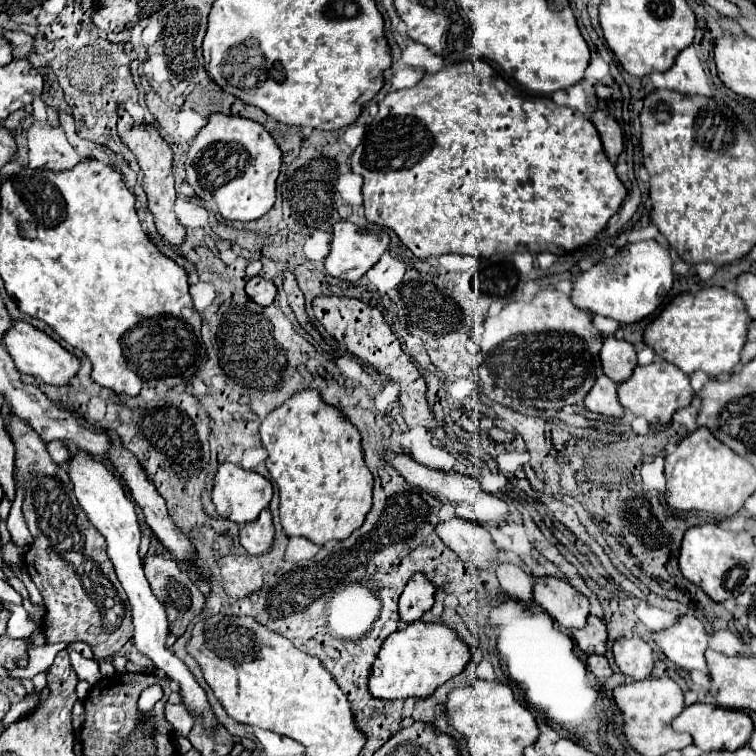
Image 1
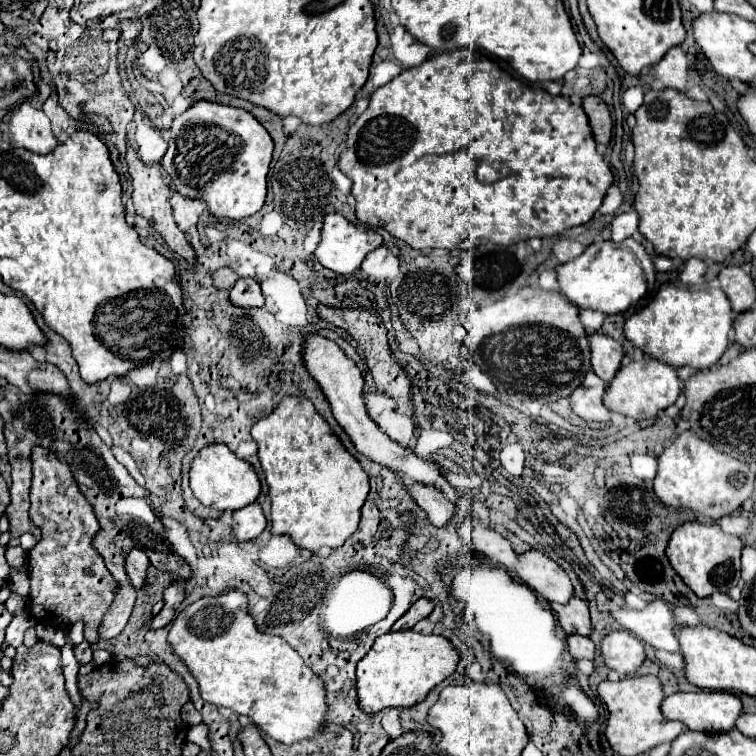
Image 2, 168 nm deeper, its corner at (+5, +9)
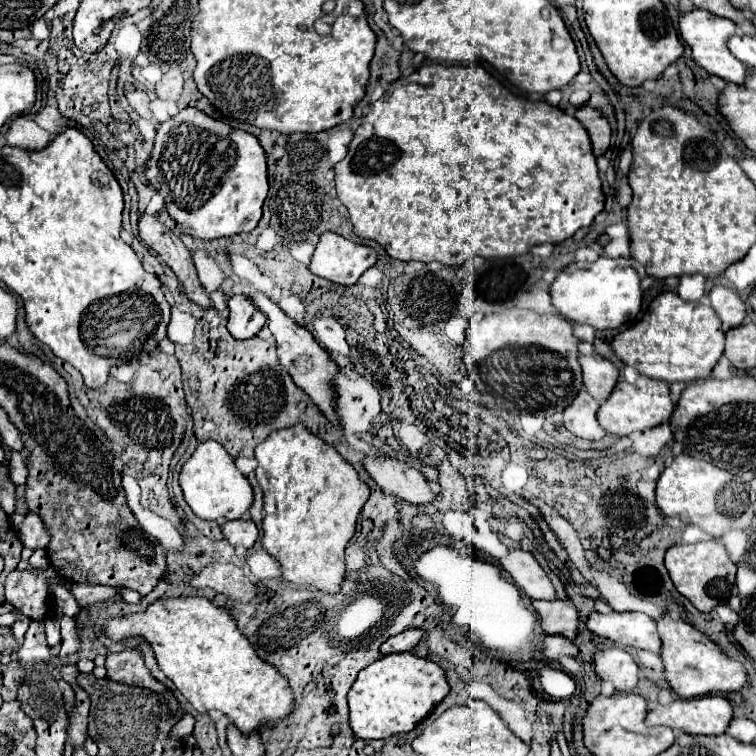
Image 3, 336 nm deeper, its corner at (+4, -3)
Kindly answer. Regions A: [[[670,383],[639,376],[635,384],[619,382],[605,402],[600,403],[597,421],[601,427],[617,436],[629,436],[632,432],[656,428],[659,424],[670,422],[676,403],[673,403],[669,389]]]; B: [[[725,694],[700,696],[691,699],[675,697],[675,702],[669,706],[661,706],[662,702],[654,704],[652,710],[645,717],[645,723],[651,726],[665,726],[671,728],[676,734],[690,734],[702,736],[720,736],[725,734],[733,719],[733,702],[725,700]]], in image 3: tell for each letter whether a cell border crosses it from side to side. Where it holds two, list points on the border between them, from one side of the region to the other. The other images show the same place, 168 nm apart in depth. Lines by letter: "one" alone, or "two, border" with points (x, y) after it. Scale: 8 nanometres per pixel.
A: one
B: one

